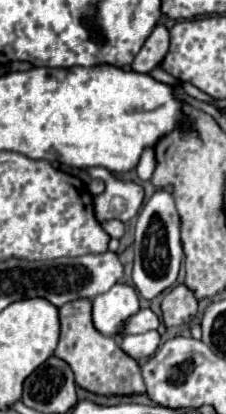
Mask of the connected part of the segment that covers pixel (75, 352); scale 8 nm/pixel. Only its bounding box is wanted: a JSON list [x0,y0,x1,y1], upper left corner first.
[55,298,145,394]

